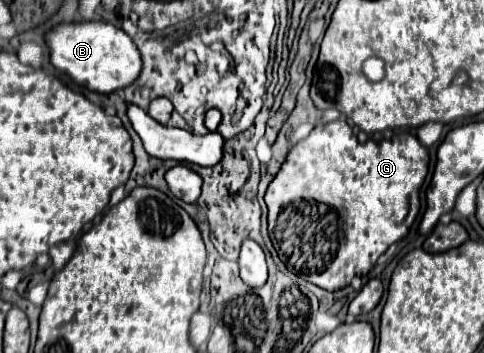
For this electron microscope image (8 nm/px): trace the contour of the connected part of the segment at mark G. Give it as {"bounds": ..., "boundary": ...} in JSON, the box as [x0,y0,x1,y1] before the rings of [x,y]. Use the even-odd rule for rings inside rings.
{"bounds":[265,123,427,291],"boundary":[[[349,123],[317,125],[307,139],[289,151],[265,193],[269,235],[281,261],[295,275],[327,291],[339,291],[347,287],[353,277],[367,275],[379,255],[407,233],[405,217],[409,213],[409,197],[421,189],[427,177],[427,165],[427,147],[423,147],[413,133],[359,135]]]}

